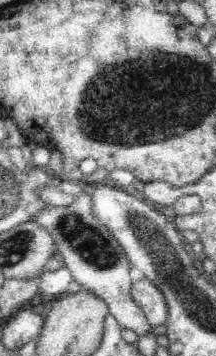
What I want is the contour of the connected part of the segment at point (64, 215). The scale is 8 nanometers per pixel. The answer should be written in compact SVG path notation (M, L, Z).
M87 194L83 198L75 198L69 206L59 206L40 213L31 221L39 223L50 233L55 240L57 254L65 259L65 266L74 280L107 304L109 313L123 329L131 329L137 336L148 334L153 329L130 293L133 283L129 275L130 261L115 236L95 219L92 200L87 200Z

